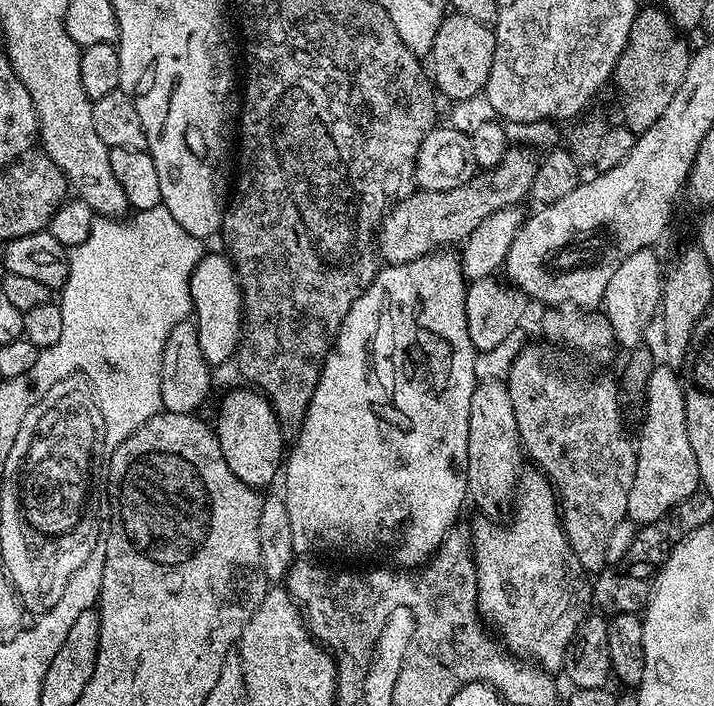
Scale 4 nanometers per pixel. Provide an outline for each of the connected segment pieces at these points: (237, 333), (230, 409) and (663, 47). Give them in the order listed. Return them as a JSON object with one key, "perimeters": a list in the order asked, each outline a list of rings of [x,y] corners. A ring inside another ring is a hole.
{"perimeters":[[[[224,254],[205,255],[192,271],[188,285],[192,295],[196,341],[200,347],[200,355],[212,366],[224,364],[227,360],[229,363],[235,357],[236,349],[240,347],[244,311],[244,299],[240,296],[240,283],[236,281],[232,261]]],[[[239,386],[224,396],[220,404],[220,417],[214,420],[214,431],[222,446],[226,466],[244,484],[264,490],[272,479],[282,472],[282,461],[286,456],[286,437],[280,429],[272,403],[251,386]]],[[[641,7],[637,11],[628,44],[620,55],[614,73],[614,85],[624,99],[623,123],[637,134],[645,132],[654,126],[654,122],[658,122],[658,114],[670,106],[674,90],[678,90],[678,86],[682,86],[682,78],[686,78],[690,47],[676,34],[677,29],[663,7]]]]}

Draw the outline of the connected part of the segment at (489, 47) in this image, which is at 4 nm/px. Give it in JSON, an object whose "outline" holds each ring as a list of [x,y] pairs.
{"outline":[[[452,12],[445,15],[444,21],[438,26],[438,34],[434,34],[434,46],[430,53],[430,79],[439,95],[448,102],[465,100],[481,95],[487,89],[490,78],[490,66],[494,66],[494,46],[496,45],[495,31],[482,22],[474,22],[462,14]]]}

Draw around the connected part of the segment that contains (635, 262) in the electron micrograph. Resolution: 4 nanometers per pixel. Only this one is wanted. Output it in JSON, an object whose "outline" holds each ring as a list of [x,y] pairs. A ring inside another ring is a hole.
{"outline":[[[652,248],[634,250],[618,270],[614,270],[610,282],[606,282],[606,290],[602,301],[603,315],[607,316],[615,343],[627,350],[637,347],[636,344],[644,336],[651,320],[657,319],[660,310],[660,295],[664,289],[665,269],[660,268],[660,260]]]}

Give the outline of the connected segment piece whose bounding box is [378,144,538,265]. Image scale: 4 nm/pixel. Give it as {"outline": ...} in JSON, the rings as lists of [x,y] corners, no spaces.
{"outline":[[[518,144],[510,146],[506,154],[503,155],[502,162],[498,162],[498,166],[477,171],[475,176],[470,178],[465,185],[458,186],[457,189],[442,190],[441,192],[416,190],[405,200],[397,200],[388,209],[384,223],[378,233],[378,252],[383,263],[385,265],[405,264],[423,256],[430,256],[433,252],[447,249],[449,246],[463,245],[468,236],[474,234],[476,227],[486,218],[490,218],[490,214],[503,208],[519,205],[520,199],[523,196],[527,197],[532,190],[538,163],[538,158],[534,154],[535,151],[529,147]]]}

